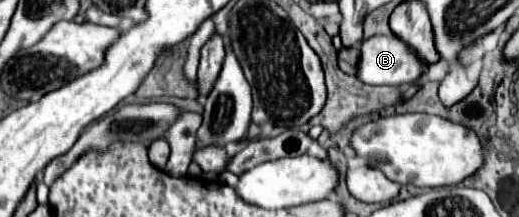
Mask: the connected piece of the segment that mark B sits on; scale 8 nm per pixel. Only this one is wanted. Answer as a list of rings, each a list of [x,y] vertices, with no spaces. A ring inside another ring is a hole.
[[[372,36],[360,44],[360,58],[356,66],[356,78],[364,84],[388,84],[400,86],[414,82],[424,70],[424,64],[416,54],[396,36]]]

